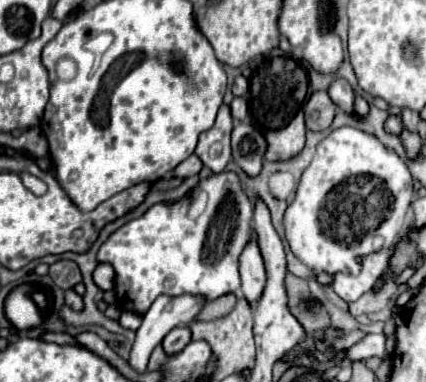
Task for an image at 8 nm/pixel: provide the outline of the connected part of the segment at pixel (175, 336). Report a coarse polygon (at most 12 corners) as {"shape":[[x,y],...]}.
{"shape":[[188,326],[174,328],[162,342],[166,354],[190,342]]}

